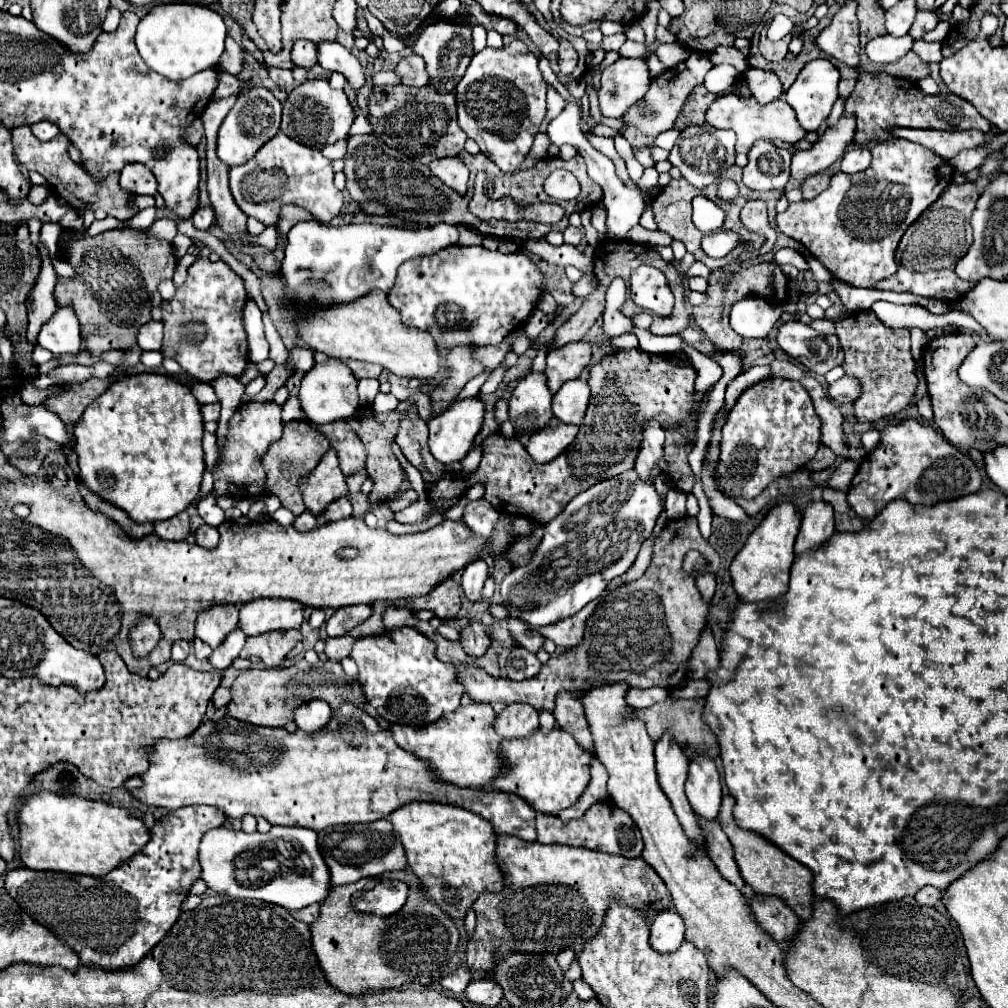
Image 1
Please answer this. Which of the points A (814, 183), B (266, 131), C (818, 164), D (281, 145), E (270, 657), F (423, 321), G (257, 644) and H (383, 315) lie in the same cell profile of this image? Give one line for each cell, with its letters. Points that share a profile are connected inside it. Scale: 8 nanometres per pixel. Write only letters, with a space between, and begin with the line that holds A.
A
B
C
D
E G
F
H

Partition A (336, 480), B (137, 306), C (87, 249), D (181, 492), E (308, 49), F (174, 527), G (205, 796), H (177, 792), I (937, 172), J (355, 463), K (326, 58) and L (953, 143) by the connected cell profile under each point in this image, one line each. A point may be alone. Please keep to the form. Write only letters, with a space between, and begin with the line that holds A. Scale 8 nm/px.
A
B C
D
E
F
G H
I
J
K
L

